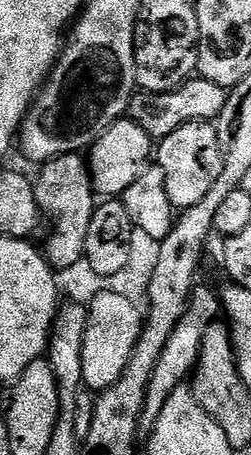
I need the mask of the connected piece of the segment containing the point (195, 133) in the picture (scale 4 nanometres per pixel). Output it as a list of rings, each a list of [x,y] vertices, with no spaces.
[[[212,121],[188,122],[160,139],[155,150],[155,162],[165,174],[167,196],[174,208],[187,211],[211,192],[211,184],[215,184],[221,171],[222,157],[217,128]]]

